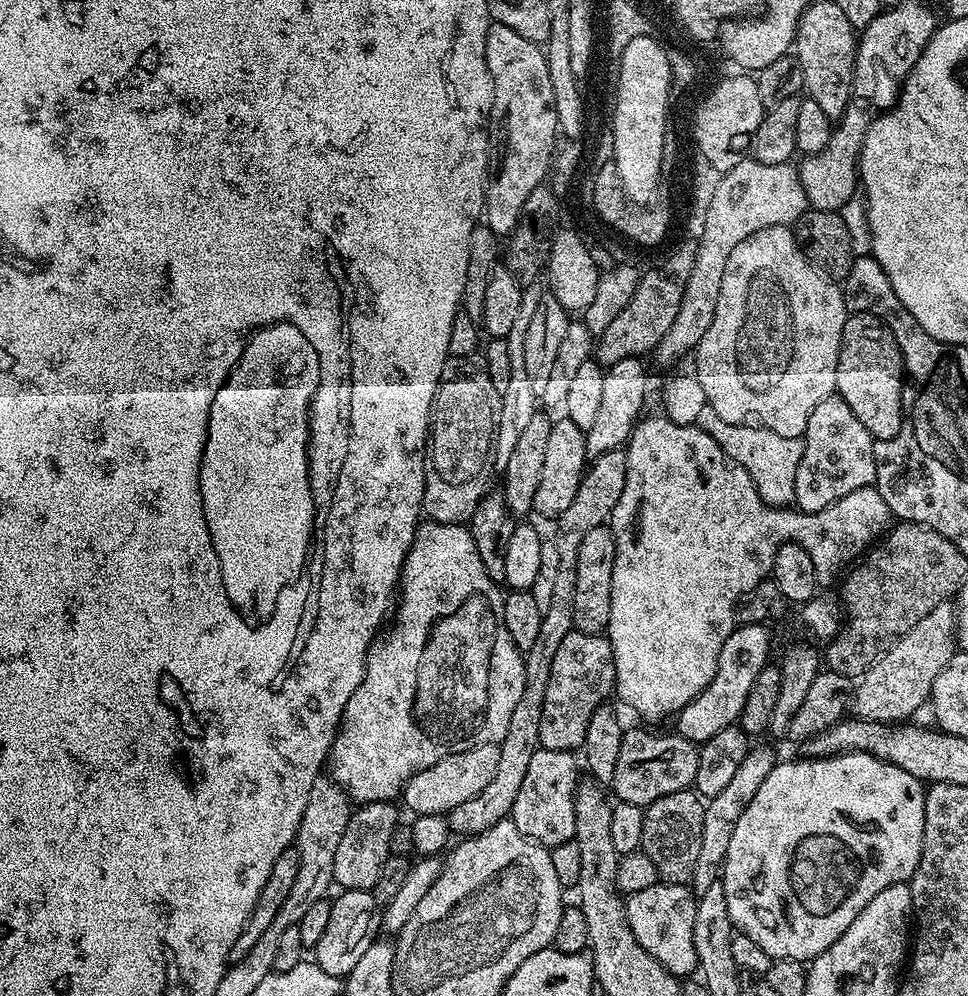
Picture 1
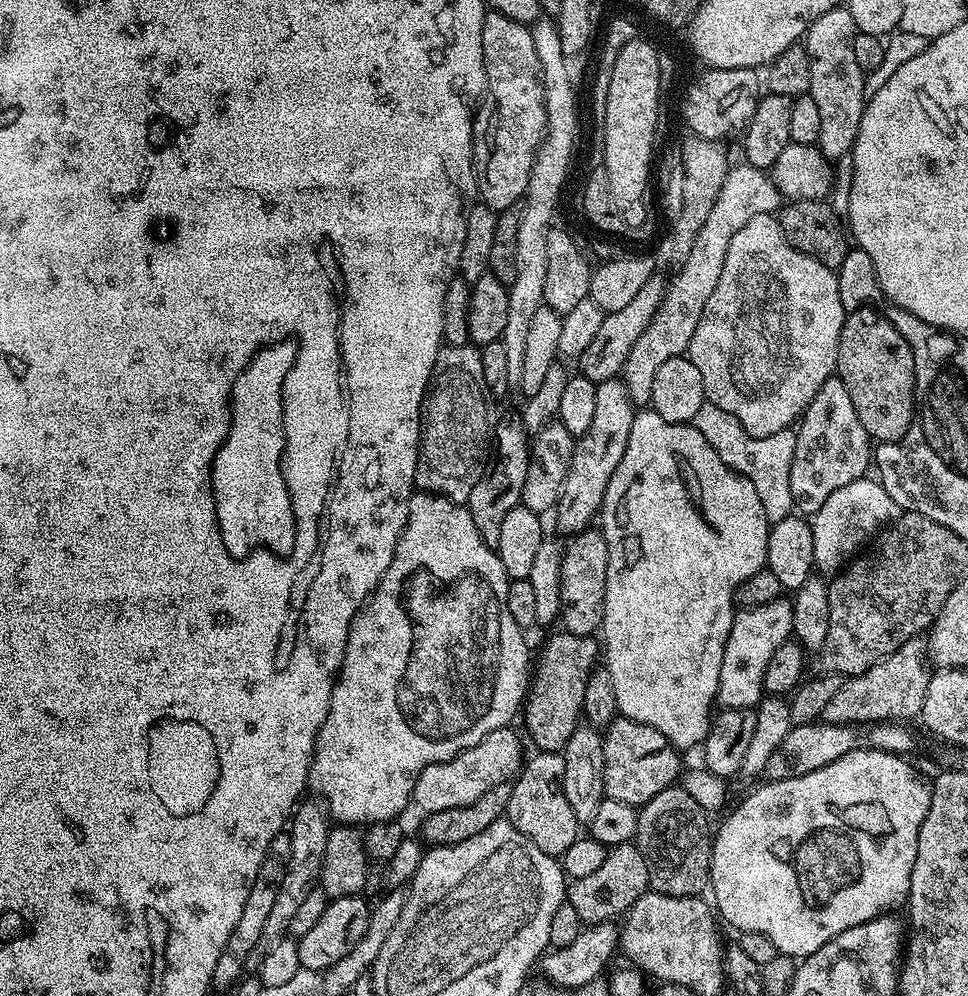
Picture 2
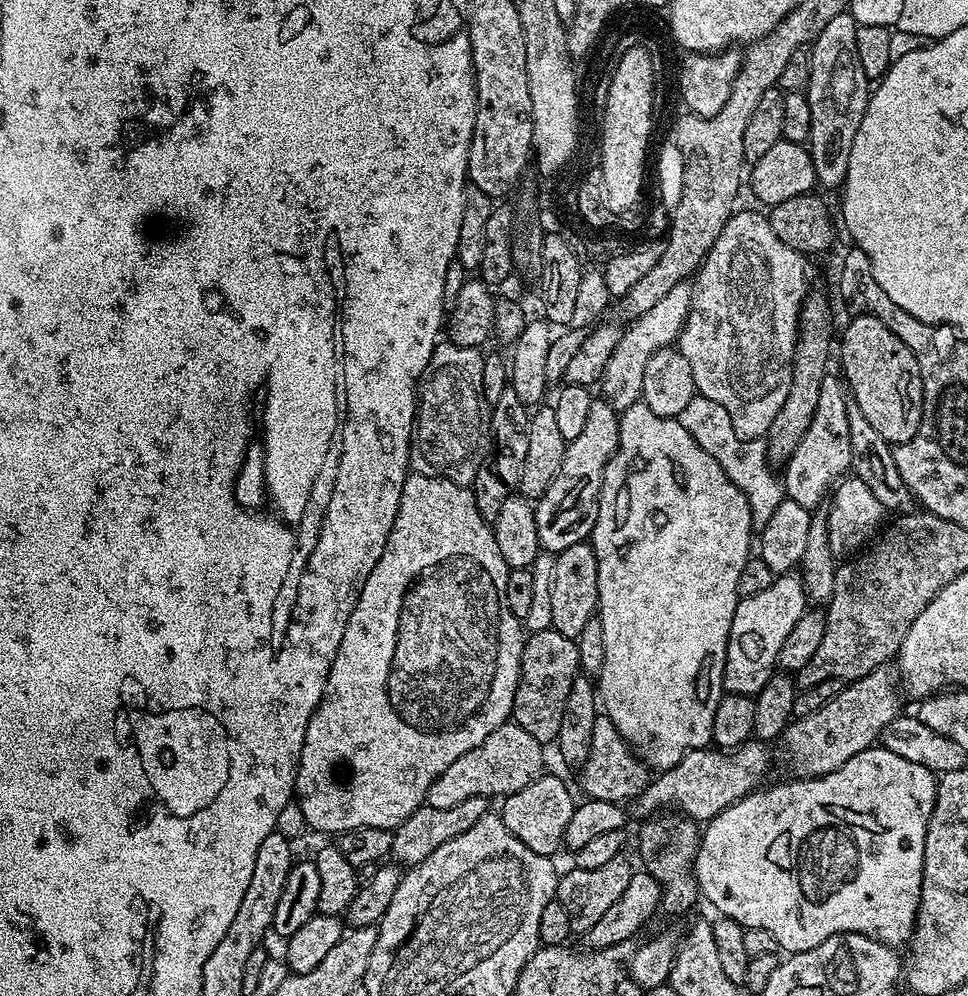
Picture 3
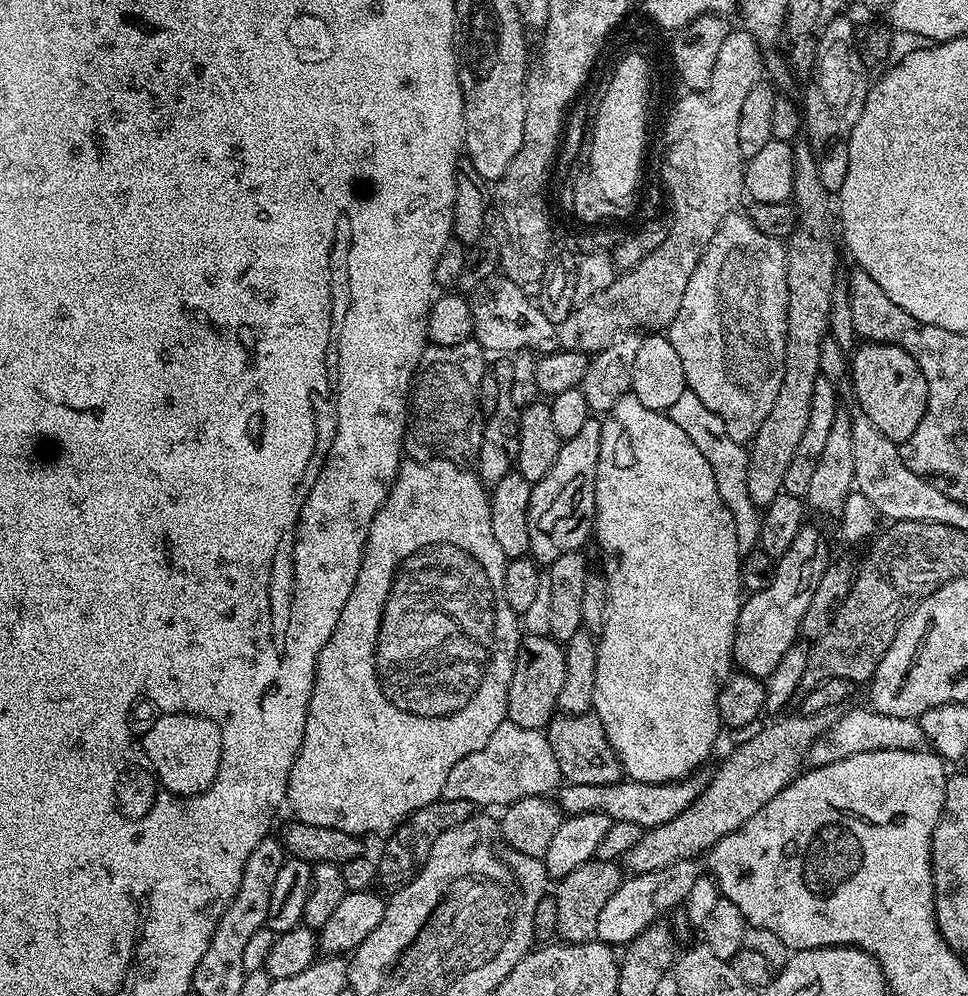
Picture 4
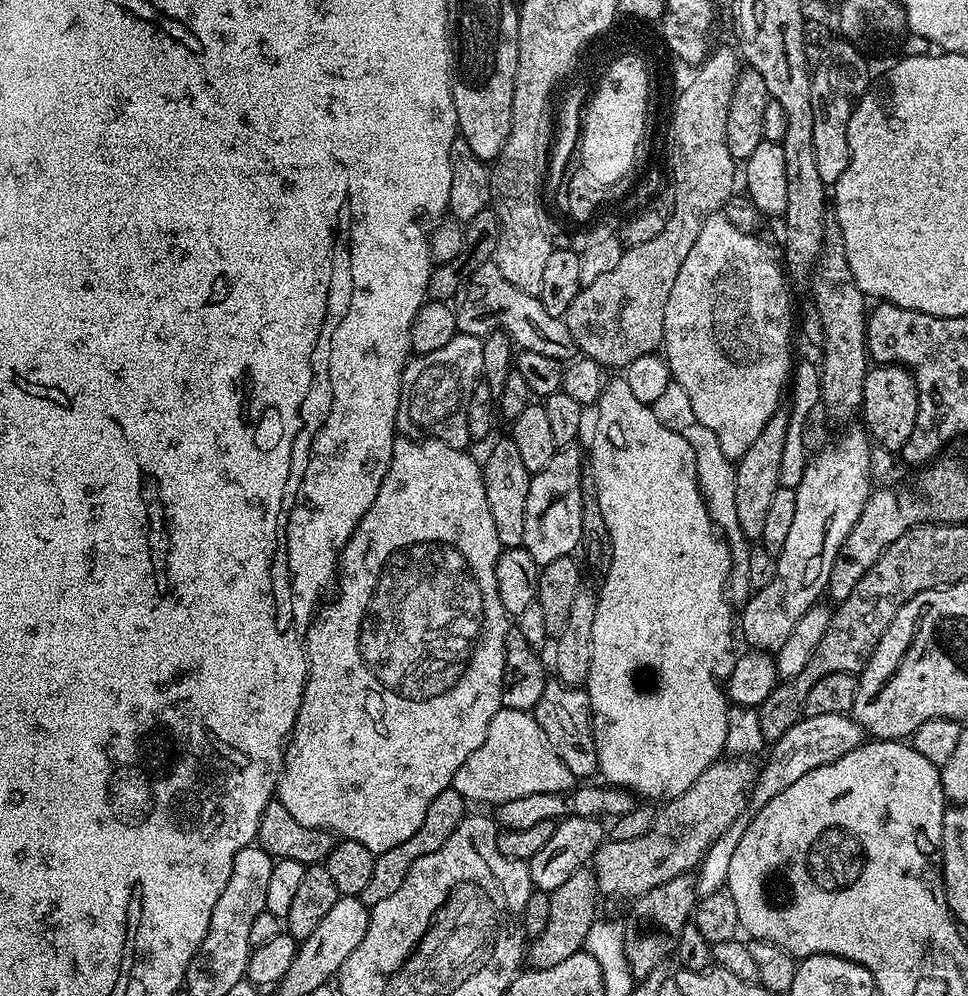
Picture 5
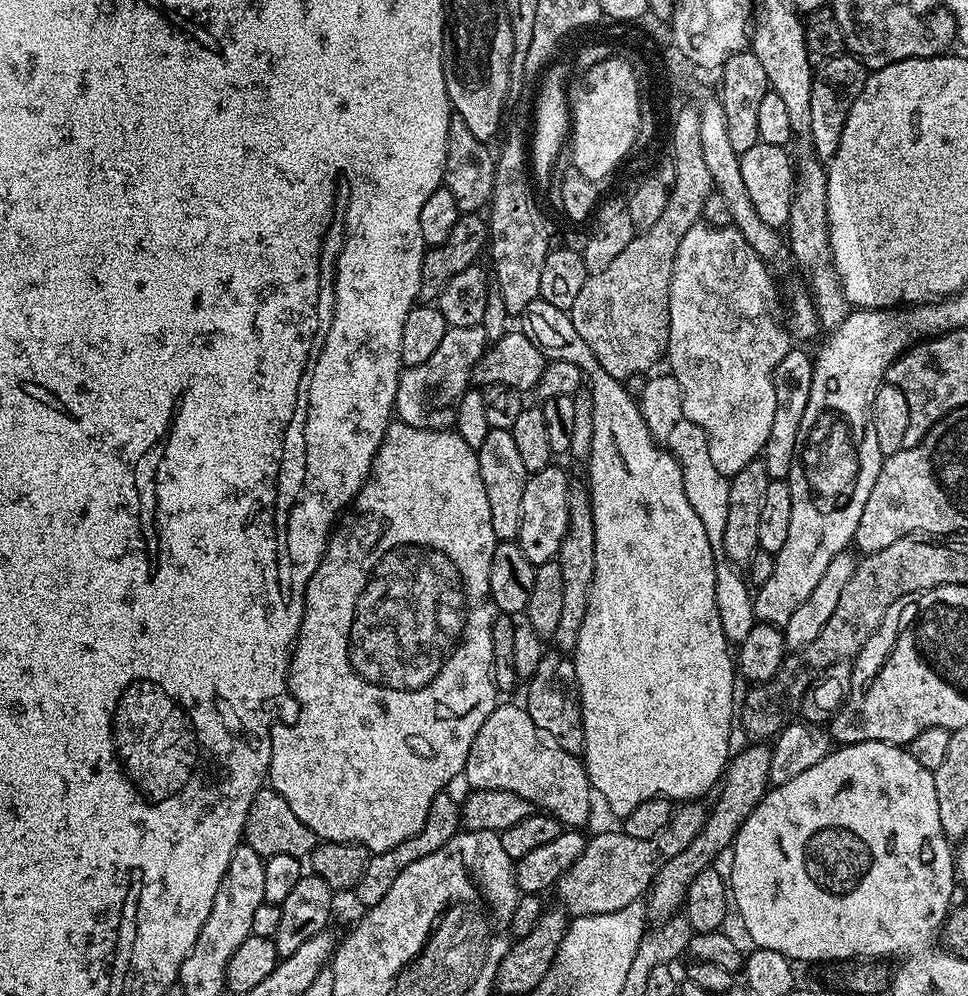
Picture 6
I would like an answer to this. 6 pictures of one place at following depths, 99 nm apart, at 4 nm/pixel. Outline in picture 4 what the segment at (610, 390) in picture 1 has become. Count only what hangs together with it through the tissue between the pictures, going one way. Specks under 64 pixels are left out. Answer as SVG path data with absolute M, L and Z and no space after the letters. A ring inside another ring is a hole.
M589 418L582 426L579 434L574 438L563 441L558 450L558 458L554 458L554 466L546 470L546 478L533 484L530 494L530 510L528 511L528 525L530 526L530 546L528 547L531 559L541 566L553 564L562 554L579 552L590 540L594 532L596 518L596 463L598 462L598 446L602 446L601 421Z

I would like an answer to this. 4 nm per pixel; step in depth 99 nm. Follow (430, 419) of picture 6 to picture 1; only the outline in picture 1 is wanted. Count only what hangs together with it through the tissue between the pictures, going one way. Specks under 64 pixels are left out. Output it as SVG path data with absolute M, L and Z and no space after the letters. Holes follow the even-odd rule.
M451 357L442 366L440 384L436 387L432 403L430 421L430 447L424 462L424 507L423 515L428 520L437 520L443 524L467 525L474 510L480 505L489 491L488 479L494 469L494 449L496 431L500 417L500 392L494 390L490 374L479 359L468 357Z

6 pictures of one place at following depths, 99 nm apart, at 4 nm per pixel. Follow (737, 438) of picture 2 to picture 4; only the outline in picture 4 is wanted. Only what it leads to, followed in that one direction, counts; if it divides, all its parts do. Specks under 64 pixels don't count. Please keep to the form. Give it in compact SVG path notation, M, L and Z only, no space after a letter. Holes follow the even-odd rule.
M684 391L670 406L666 414L698 446L698 450L710 462L710 470L714 470L714 482L718 485L718 494L722 494L722 502L726 502L726 510L730 510L730 518L734 518L734 530L738 534L738 550L741 554L757 547L760 542L761 509L750 498L750 486L746 486L746 470L748 469L748 448L734 442L730 434L726 434L726 426L722 418L714 410L706 410L702 398L698 394Z

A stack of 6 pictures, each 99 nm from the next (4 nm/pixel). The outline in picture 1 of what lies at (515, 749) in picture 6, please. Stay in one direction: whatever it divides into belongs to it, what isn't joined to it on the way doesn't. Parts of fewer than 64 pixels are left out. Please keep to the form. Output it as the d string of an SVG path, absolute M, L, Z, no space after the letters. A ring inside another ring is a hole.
M483 744L465 752L450 754L442 758L442 762L434 762L434 766L426 766L426 770L414 774L414 778L406 782L402 793L403 807L408 807L416 816L447 814L458 806L458 802L466 802L466 798L474 798L474 794L482 794L482 790L486 790L490 778L494 778L498 770L499 753L499 744Z

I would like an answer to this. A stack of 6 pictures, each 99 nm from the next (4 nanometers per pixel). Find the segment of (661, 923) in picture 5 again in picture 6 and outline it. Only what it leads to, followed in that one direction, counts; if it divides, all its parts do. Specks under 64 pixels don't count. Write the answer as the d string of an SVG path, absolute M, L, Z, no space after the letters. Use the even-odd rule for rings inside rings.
M752 742L749 745L745 752L740 752L737 756L735 753L729 759L728 766L724 769L724 775L718 785L718 791L715 793L717 794L716 805L711 805L698 838L694 838L694 842L690 842L690 846L686 846L682 854L670 858L670 862L666 862L662 870L658 870L652 887L646 893L649 921L666 920L669 916L681 911L690 882L694 882L694 878L702 874L702 870L713 867L717 863L716 859L719 858L720 852L727 853L731 849L738 830L746 822L746 818L750 818L750 814L756 809L764 793L768 791L772 749L764 742Z

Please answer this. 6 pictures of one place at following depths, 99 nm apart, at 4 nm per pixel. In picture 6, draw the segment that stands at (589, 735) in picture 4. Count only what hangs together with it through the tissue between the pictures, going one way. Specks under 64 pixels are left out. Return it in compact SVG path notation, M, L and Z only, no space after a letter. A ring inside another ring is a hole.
M559 650L545 651L544 657L538 662L538 670L534 670L526 682L526 688L526 707L530 718L534 718L534 726L550 734L550 738L554 738L562 750L580 756L584 751L584 727L576 686L576 667L572 665L571 659Z

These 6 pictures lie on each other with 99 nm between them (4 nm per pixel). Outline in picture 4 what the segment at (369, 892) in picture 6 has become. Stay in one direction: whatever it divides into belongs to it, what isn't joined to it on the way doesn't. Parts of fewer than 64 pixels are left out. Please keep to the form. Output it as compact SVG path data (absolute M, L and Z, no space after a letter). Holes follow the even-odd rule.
M435 800L430 806L422 806L413 816L408 817L403 824L396 827L395 832L387 837L388 845L384 853L378 856L376 874L381 889L395 890L409 884L420 871L420 865L430 854L434 842L446 830L454 830L454 826L462 826L474 814L474 806L469 800Z

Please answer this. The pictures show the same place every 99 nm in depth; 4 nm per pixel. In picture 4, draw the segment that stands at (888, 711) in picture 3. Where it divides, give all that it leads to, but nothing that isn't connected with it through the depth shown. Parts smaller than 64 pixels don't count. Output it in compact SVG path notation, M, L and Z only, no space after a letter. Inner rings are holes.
M820 712L817 716L781 715L773 724L768 724L757 736L744 740L724 761L716 773L711 773L702 794L678 818L657 828L645 831L643 838L630 850L626 863L633 873L661 870L679 860L700 858L708 849L726 834L737 832L774 794L778 794L787 784L801 775L800 760L805 759L812 743L820 733L830 726L829 713ZM781 719L781 720L780 720Z

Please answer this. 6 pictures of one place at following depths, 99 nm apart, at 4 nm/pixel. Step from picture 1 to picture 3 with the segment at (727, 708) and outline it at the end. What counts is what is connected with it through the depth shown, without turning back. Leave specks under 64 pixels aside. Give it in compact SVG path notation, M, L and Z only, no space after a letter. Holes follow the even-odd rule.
M796 574L777 575L776 581L762 594L737 599L734 618L730 622L730 638L726 646L724 663L724 691L734 696L751 696L760 693L777 671L778 650L786 642L790 630L798 626L798 618L809 607L804 592L804 581Z

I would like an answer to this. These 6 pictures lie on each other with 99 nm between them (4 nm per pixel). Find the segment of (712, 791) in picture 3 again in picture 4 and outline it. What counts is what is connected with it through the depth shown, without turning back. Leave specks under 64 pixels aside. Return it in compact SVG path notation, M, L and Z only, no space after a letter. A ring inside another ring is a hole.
M693 774L674 784L651 784L627 778L606 786L582 786L564 782L559 785L554 799L565 817L606 814L606 818L614 822L634 822L639 828L647 830L678 818L682 810L686 810L700 797L709 781L707 775L700 775Z

